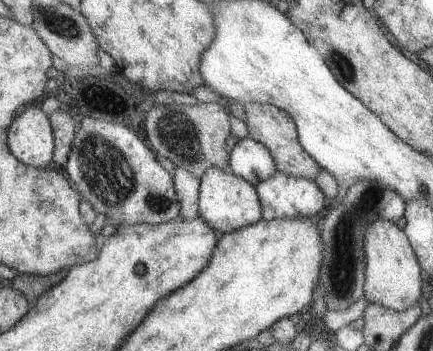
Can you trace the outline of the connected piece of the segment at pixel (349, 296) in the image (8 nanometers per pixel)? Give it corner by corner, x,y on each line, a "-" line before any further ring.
362,180
350,186
345,200
329,207
324,214
323,260
319,266
319,288
324,290
323,302
328,310
343,310
364,297
365,273
363,272
363,224
367,226
375,218
397,222
403,217
405,202
399,192
384,187
375,181

